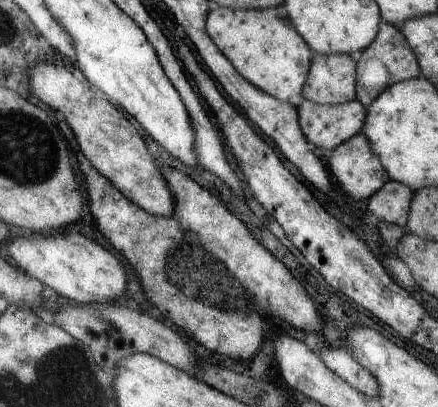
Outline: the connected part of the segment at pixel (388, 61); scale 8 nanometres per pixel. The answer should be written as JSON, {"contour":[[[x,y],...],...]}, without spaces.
{"contour":[[[381,22],[375,41],[368,48],[364,48],[356,59],[358,63],[357,100],[363,106],[368,106],[382,90],[388,89],[388,86],[422,76],[419,60],[412,47],[408,46],[407,38],[398,27],[388,24],[388,22]]]}

